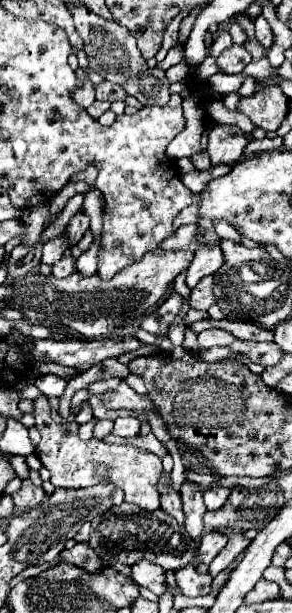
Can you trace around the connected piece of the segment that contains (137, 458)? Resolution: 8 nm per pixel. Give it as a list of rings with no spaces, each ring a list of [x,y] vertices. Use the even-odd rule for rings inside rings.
[[[41,396],[35,400],[33,416],[35,416],[35,426],[41,434],[35,454],[41,460],[41,464],[51,472],[51,484],[55,488],[87,488],[87,486],[111,482],[113,486],[125,492],[125,502],[133,502],[147,512],[153,512],[159,508],[157,482],[161,478],[161,460],[155,454],[135,448],[135,446],[111,446],[97,438],[91,438],[89,442],[79,440],[77,436],[79,424],[75,422],[55,424],[53,422],[49,414],[47,396]],[[97,466],[109,468],[109,474],[107,476],[97,474]]]

